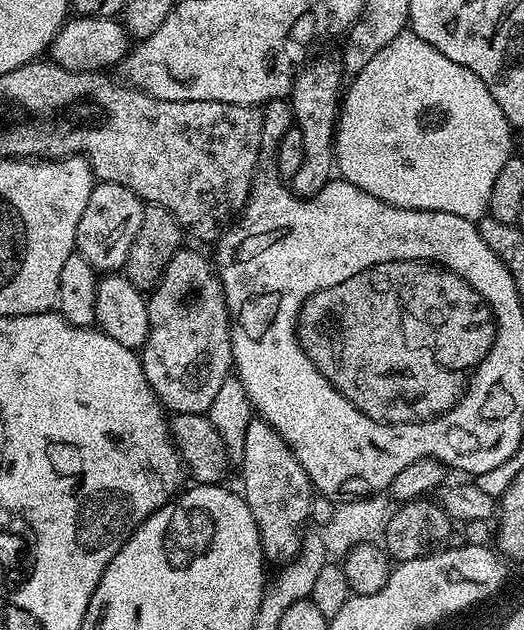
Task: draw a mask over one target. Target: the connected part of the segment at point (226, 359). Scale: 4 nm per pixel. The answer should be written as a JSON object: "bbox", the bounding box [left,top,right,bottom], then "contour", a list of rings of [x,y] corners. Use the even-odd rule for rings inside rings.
{"bbox":[141,250,233,415],"contour":[[[187,250],[173,256],[154,288],[155,300],[152,298],[147,304],[151,332],[141,355],[145,377],[168,412],[206,415],[213,405],[213,397],[217,397],[221,385],[225,385],[233,371],[231,315],[212,260],[199,251]],[[151,359],[163,368],[155,371]]]}

